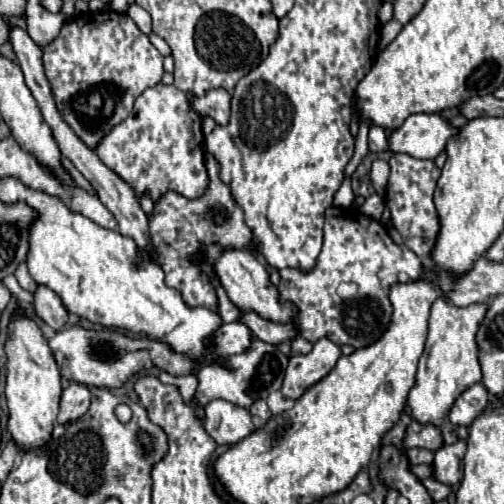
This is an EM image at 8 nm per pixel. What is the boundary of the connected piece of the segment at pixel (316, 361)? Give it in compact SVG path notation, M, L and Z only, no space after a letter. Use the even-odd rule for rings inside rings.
M320 339L318 343L314 343L314 349L308 355L290 357L282 385L284 397L300 399L308 387L324 379L334 369L334 363L340 357L340 347L330 339Z

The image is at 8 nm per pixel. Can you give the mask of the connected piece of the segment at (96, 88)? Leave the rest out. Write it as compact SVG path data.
M110 9L72 17L62 27L58 39L46 45L42 53L58 111L92 149L114 125L130 115L134 99L144 89L158 85L164 75L164 57L158 49L128 15Z

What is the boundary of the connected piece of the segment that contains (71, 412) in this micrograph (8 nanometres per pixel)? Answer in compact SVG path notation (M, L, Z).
M70 383L70 387L62 391L58 423L76 421L88 411L88 407L90 407L90 389L82 383Z

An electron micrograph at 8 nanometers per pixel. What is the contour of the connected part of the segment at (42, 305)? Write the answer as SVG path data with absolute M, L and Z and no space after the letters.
M38 285L34 293L34 309L36 315L54 331L60 331L68 323L68 311L62 307L60 297L48 287Z

